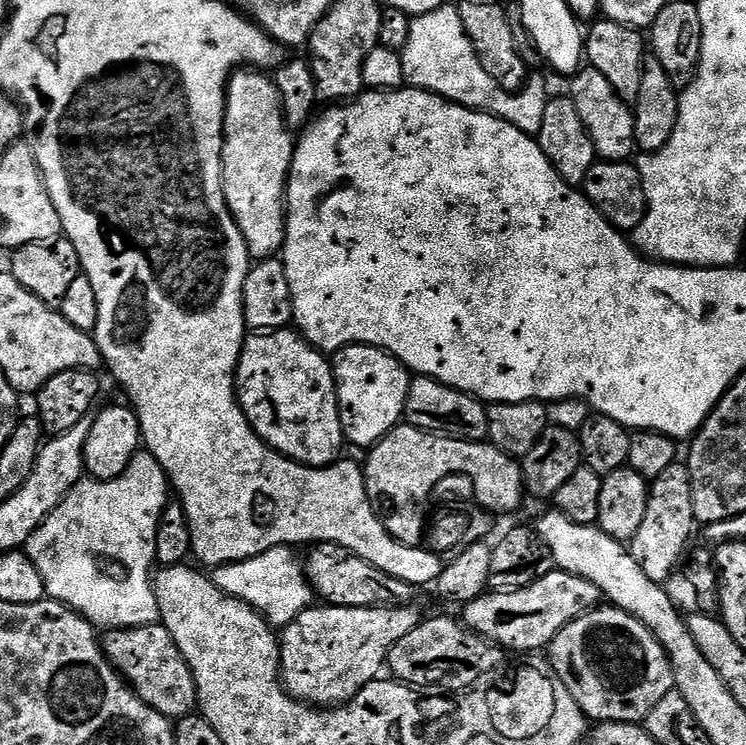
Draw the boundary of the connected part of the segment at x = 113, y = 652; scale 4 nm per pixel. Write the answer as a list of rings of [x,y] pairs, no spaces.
[[[159,622],[141,628],[114,628],[102,636],[104,656],[124,678],[124,683],[158,714],[169,718],[190,716],[197,711],[194,674],[178,650],[178,642],[170,638],[170,630]]]

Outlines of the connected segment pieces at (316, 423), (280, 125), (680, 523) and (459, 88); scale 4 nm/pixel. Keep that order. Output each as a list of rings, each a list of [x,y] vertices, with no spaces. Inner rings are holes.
[[[286,327],[276,332],[245,335],[236,367],[236,391],[250,426],[275,452],[281,452],[288,459],[308,468],[327,468],[341,459],[346,441],[340,421],[334,368],[329,357],[309,344],[299,331]]]
[[[237,70],[228,82],[224,111],[224,197],[253,261],[271,260],[284,247],[286,189],[294,136],[284,123],[275,79],[260,70]]]
[[[677,462],[666,466],[666,471],[658,474],[658,478],[654,478],[649,483],[646,514],[642,518],[642,526],[638,529],[638,534],[634,534],[634,538],[630,541],[634,562],[642,566],[646,578],[650,578],[655,584],[667,585],[672,571],[676,567],[676,571],[681,567],[689,551],[688,543],[692,540],[692,531],[697,531],[697,528],[694,494],[690,486],[690,470],[687,463]]]
[[[445,2],[438,10],[430,10],[421,16],[412,17],[410,26],[410,38],[406,42],[402,58],[402,70],[404,71],[404,83],[410,88],[420,88],[424,92],[432,92],[441,96],[443,100],[452,100],[467,108],[475,108],[477,112],[489,112],[491,116],[497,116],[499,120],[510,122],[518,130],[529,134],[538,134],[542,130],[542,114],[546,114],[546,106],[550,99],[550,91],[544,85],[544,80],[536,74],[529,75],[528,83],[519,92],[507,92],[486,70],[482,70],[482,62],[462,26],[459,7],[455,3]]]

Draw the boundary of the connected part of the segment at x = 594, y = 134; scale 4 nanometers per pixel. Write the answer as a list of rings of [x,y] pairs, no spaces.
[[[590,66],[581,67],[580,71],[571,77],[572,89],[570,95],[574,107],[578,110],[578,118],[582,118],[582,126],[586,126],[586,134],[590,134],[590,142],[594,142],[594,150],[600,160],[633,159],[632,152],[637,151],[634,138],[634,112],[630,105],[610,86],[606,74],[598,74]]]

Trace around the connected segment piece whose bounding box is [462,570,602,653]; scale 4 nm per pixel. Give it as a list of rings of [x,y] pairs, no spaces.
[[[557,570],[546,574],[546,578],[538,578],[529,588],[513,588],[510,592],[489,590],[474,598],[474,602],[463,605],[462,623],[509,653],[536,652],[539,648],[547,649],[567,624],[592,611],[601,600],[598,586],[586,582],[586,578]]]

